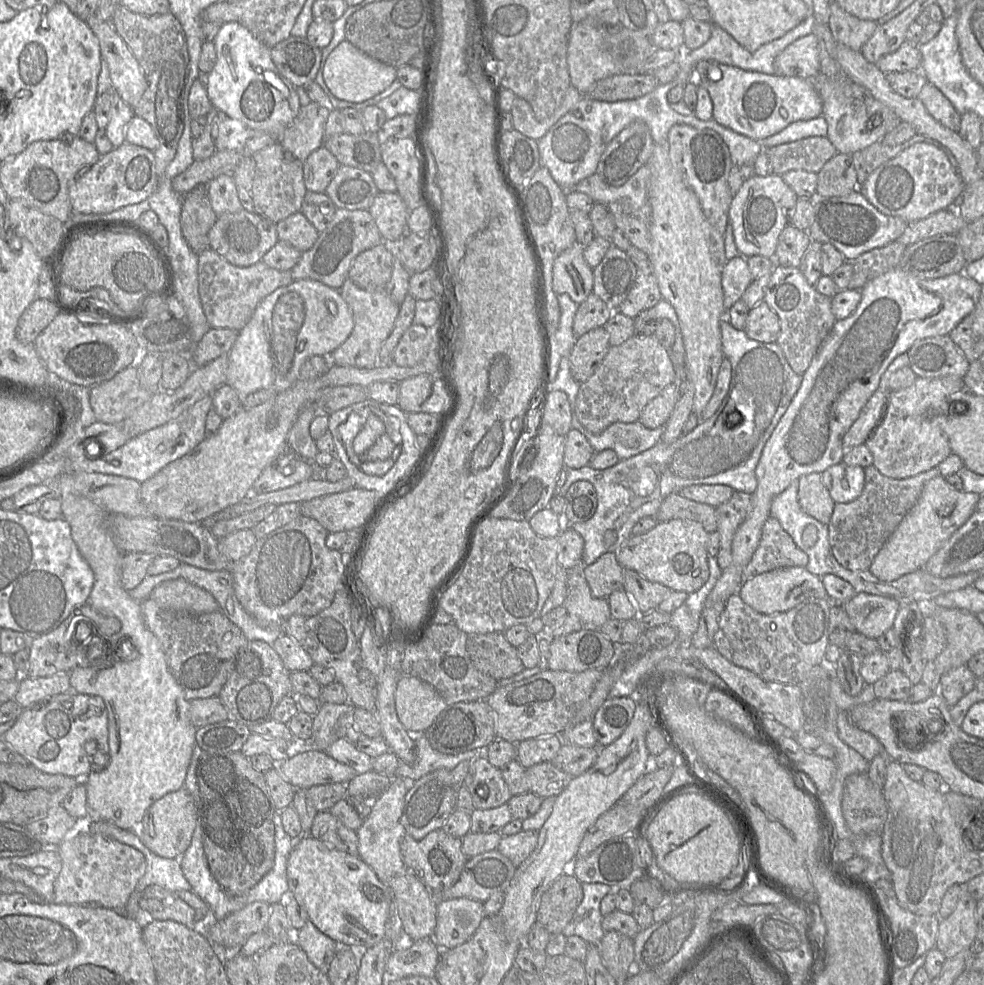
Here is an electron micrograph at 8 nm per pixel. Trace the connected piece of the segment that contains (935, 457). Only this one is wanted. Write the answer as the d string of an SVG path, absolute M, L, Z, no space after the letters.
M958 376L917 377L911 386L890 391L883 418L865 442L873 455L872 465L893 479L913 477L936 468L952 453L944 432L950 396L965 388L964 379Z

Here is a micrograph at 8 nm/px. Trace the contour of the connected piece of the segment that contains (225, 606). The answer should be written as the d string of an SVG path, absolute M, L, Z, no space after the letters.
M181 563L172 571L148 579L160 580L186 572L189 582L209 592L217 601L219 610L236 626L238 626L248 641L261 640L273 645L283 632L281 626L261 626L238 601L231 572L229 570L208 571Z

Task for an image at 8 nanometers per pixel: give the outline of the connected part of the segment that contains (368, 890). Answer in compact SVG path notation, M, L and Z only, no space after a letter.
M306 834L295 841L289 854L287 880L289 894L306 909L309 920L339 945L348 945L357 951L363 951L385 937L386 923L394 901L393 892L359 856L337 850Z

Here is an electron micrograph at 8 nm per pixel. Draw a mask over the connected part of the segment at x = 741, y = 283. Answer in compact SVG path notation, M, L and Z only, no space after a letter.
M737 255L727 260L721 274L723 303L726 310L741 299L743 292L752 280L747 258Z

